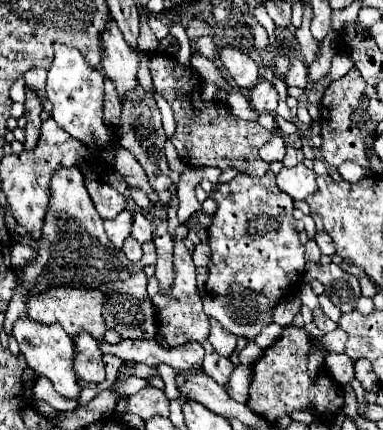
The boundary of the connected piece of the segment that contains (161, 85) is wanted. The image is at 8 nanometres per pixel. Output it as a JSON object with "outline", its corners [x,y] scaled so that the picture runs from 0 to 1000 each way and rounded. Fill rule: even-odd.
{"outline":[[[392,123],[392,174],[407,202],[407,216],[428,226],[454,258],[460,309],[444,319],[470,370],[491,388],[569,388],[595,393],[616,388],[632,402],[684,412],[705,398],[705,384],[674,365],[674,347],[710,319],[705,300],[689,300],[679,286],[648,286],[601,263],[590,235],[533,235],[527,202],[533,188],[507,165],[507,156],[470,147],[444,123]]]}

